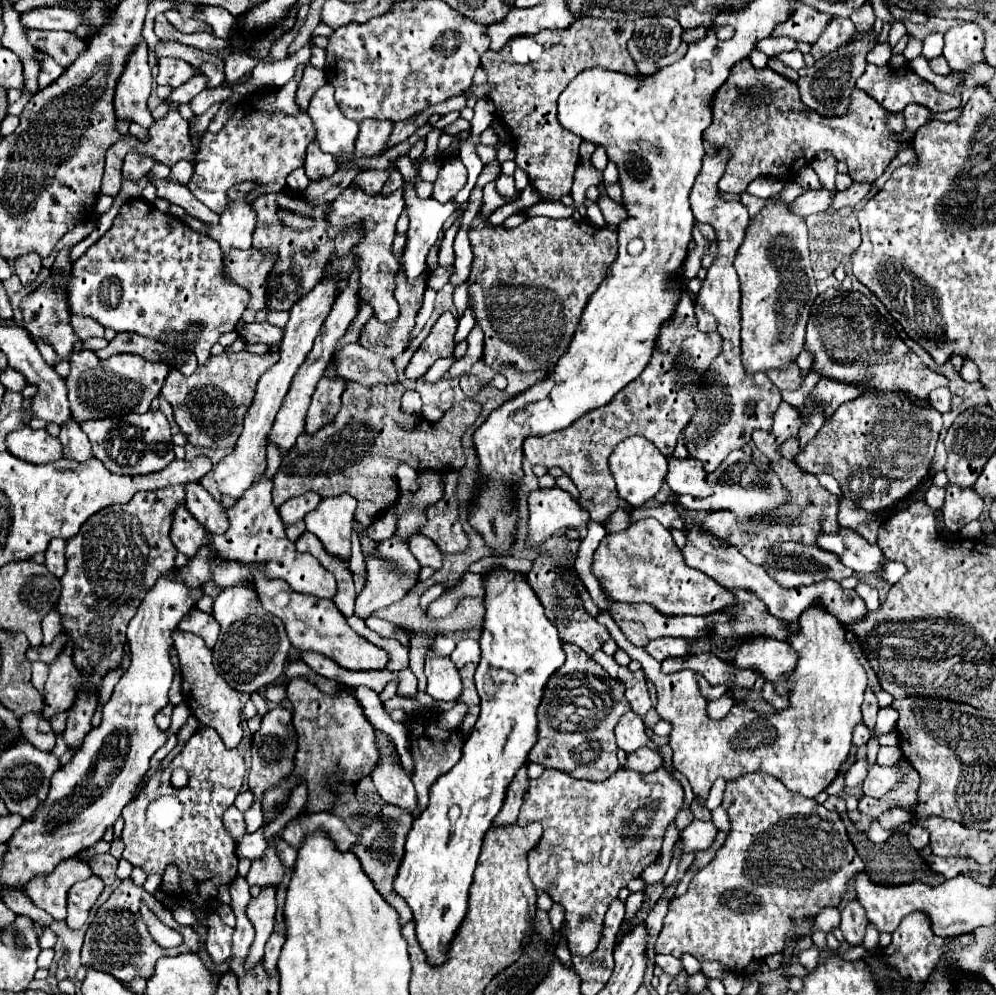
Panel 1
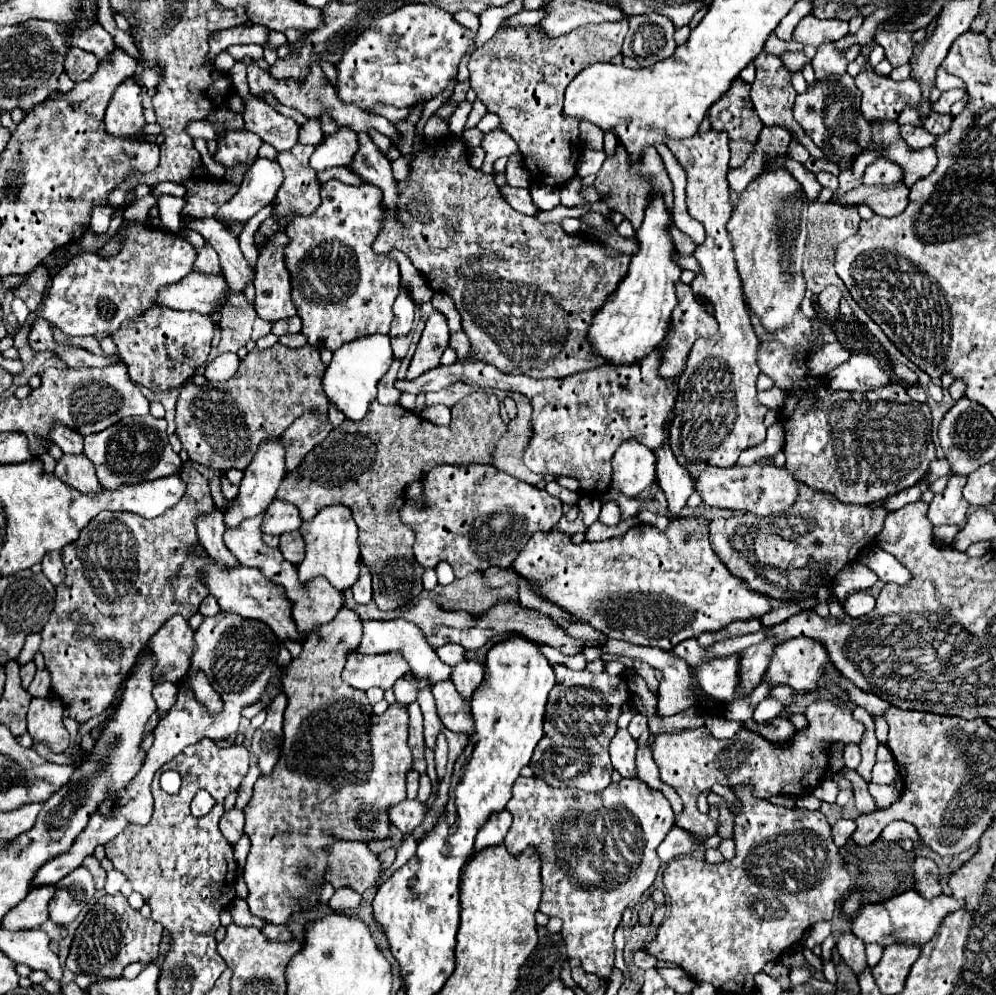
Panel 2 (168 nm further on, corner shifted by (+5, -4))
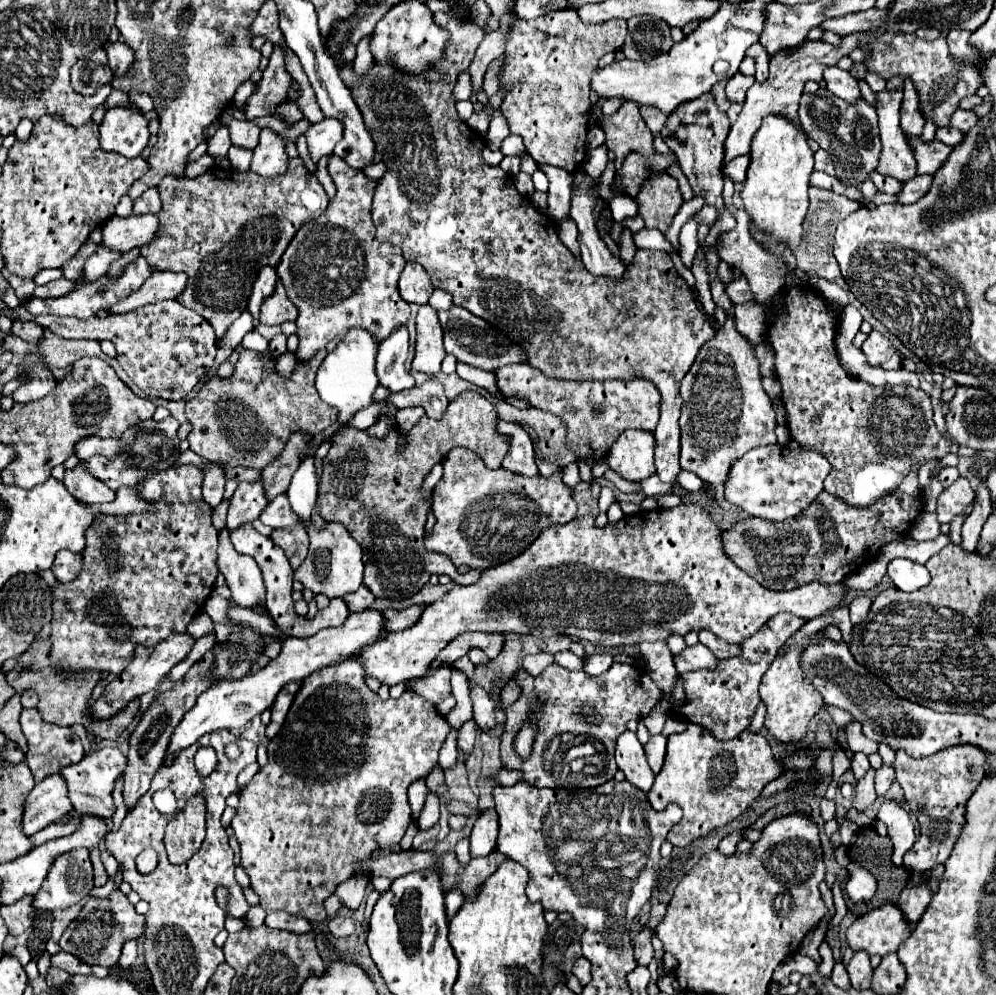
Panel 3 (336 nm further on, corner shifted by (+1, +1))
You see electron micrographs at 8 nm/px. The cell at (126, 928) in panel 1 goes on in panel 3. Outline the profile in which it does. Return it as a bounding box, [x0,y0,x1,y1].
[59,892,143,968]

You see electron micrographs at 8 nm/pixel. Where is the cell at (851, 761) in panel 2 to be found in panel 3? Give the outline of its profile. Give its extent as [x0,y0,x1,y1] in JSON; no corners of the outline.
[851,754,869,780]

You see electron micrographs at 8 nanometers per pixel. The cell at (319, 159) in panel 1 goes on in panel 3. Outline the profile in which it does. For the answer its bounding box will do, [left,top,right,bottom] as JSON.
[141,158,329,338]

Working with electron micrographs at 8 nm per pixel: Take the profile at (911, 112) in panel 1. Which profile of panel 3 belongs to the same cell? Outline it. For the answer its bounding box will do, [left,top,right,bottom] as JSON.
[951,110,979,132]

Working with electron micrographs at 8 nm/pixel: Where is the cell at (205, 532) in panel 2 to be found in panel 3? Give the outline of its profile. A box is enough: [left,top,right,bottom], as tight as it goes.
[217,530,265,610]

